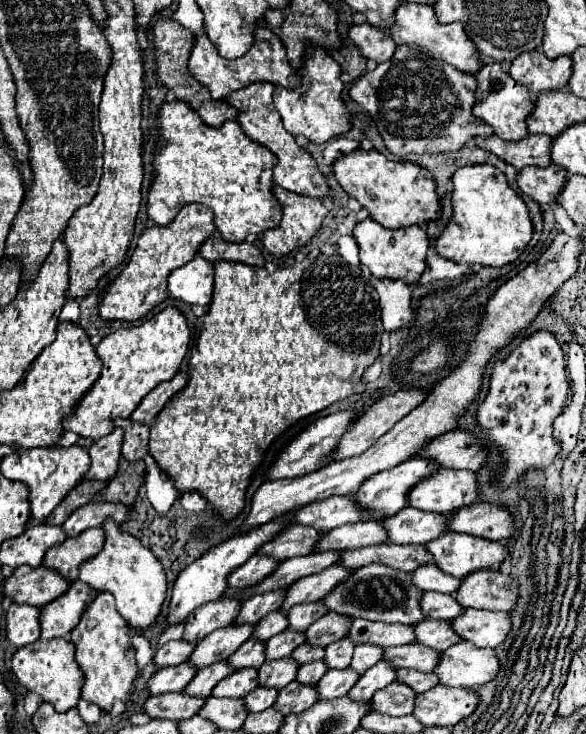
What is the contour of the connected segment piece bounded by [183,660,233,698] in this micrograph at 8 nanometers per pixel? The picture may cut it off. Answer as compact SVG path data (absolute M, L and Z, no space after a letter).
M223 660L223 662L217 662L217 664L211 664L203 670L199 670L195 674L195 678L185 686L183 694L187 696L201 696L201 698L207 698L211 694L211 690L227 676L231 674L231 666Z

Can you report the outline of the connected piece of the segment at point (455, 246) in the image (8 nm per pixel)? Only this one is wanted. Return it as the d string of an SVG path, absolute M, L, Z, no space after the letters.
M469 164L459 168L453 178L453 216L435 242L439 256L459 264L505 266L519 258L531 240L531 218L523 198L507 184L503 172L489 164Z

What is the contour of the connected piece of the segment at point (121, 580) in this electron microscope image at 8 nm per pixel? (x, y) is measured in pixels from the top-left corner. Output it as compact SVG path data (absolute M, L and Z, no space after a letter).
M107 518L101 528L105 530L105 546L97 556L79 566L79 580L95 590L109 590L117 600L119 614L133 628L147 628L159 616L161 604L165 600L167 580L163 566L153 552L141 544L141 540L129 532L123 532L111 518Z

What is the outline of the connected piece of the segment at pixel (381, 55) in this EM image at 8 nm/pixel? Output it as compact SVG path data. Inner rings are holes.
M357 24L349 28L349 40L357 46L357 50L375 62L385 62L395 52L395 42L379 28L371 24Z

